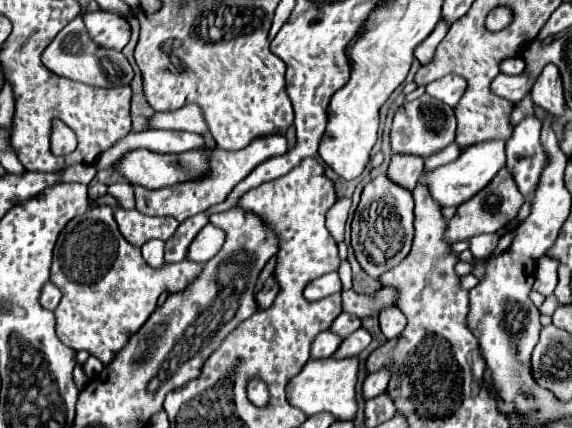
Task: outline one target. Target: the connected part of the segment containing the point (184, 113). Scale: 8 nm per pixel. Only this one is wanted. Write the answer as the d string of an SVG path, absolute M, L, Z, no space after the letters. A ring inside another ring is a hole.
M188 104L172 112L155 112L149 118L148 125L153 129L181 130L195 132L199 135L209 132L201 109L197 104Z

